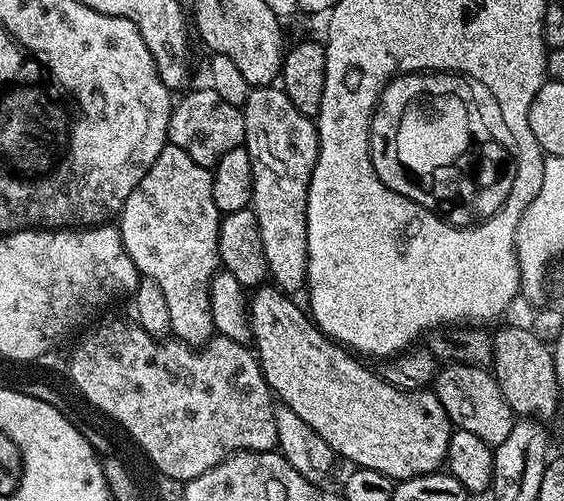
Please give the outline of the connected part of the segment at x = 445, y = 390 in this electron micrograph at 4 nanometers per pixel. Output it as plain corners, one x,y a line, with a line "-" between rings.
447,364
435,373
433,391
441,406
445,406
452,425
461,430
469,430
469,434
477,434
481,442
492,446
500,444
505,442
509,430
513,430
517,417
511,411
509,402
505,402
505,394
501,394
494,375
488,369

